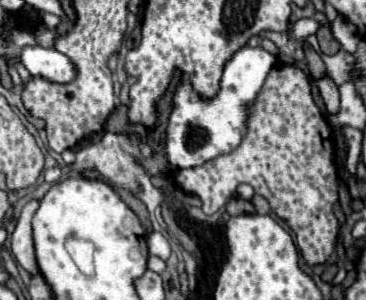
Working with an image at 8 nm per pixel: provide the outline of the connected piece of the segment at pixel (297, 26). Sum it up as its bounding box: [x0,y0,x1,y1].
[289,18,320,39]

